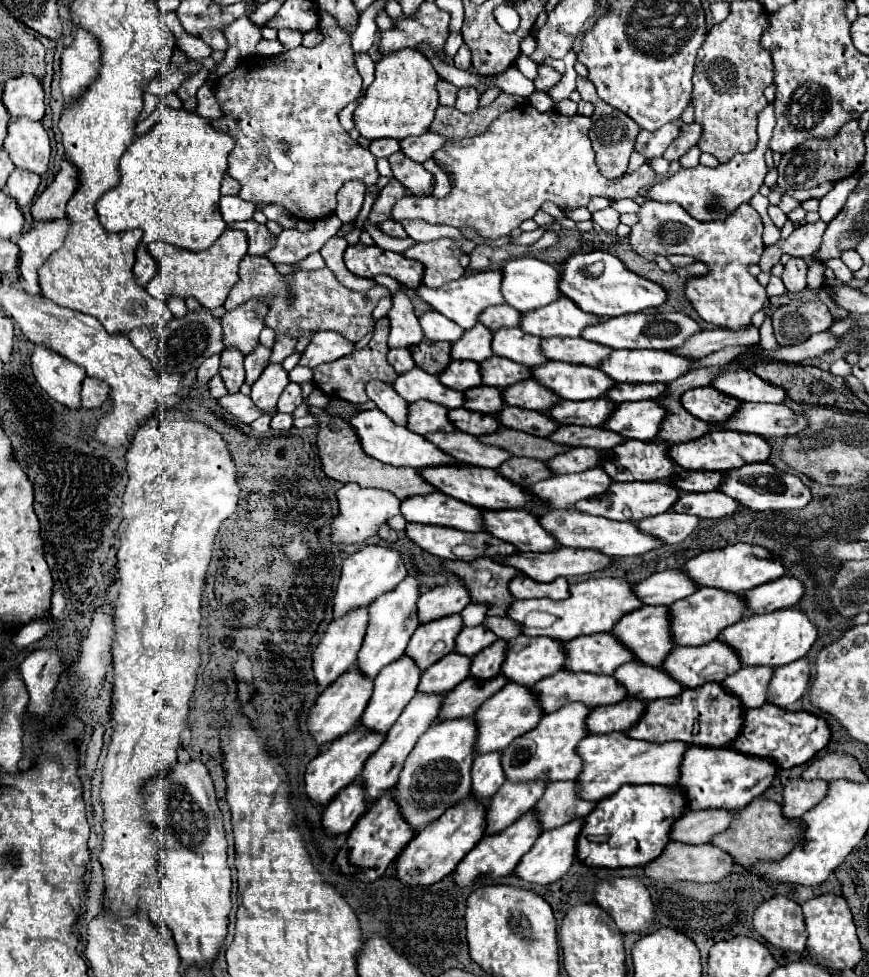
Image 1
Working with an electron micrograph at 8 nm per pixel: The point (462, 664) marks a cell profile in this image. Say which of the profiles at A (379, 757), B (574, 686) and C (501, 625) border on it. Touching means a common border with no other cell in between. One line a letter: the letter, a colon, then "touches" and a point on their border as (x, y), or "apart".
A: touches (431, 693)
B: apart
C: apart

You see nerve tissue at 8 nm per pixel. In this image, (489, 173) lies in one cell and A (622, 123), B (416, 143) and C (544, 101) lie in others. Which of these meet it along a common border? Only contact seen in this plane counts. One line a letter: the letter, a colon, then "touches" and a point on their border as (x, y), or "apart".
A: touches (595, 156)
B: touches (439, 148)
C: touches (546, 112)

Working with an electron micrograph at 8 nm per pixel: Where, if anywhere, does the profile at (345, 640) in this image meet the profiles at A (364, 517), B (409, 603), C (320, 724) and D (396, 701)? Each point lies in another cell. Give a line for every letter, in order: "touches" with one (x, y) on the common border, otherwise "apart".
A: apart
B: touches (365, 634)
C: touches (339, 675)
D: apart

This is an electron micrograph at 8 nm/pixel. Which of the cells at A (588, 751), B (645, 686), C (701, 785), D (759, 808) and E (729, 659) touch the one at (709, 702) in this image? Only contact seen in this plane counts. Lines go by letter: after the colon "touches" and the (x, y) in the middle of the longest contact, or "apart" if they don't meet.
A: touches (658, 742)
B: touches (667, 697)
C: touches (710, 746)
D: apart
E: touches (702, 684)

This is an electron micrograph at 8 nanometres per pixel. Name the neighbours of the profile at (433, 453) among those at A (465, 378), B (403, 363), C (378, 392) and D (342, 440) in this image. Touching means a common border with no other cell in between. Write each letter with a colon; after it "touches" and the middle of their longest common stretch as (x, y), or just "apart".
A: apart
B: apart
C: touches (390, 418)
D: touches (376, 458)

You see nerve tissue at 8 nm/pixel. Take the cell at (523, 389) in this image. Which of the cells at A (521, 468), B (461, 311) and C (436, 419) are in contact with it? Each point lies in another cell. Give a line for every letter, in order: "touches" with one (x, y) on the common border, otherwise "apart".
A: apart
B: apart
C: apart

